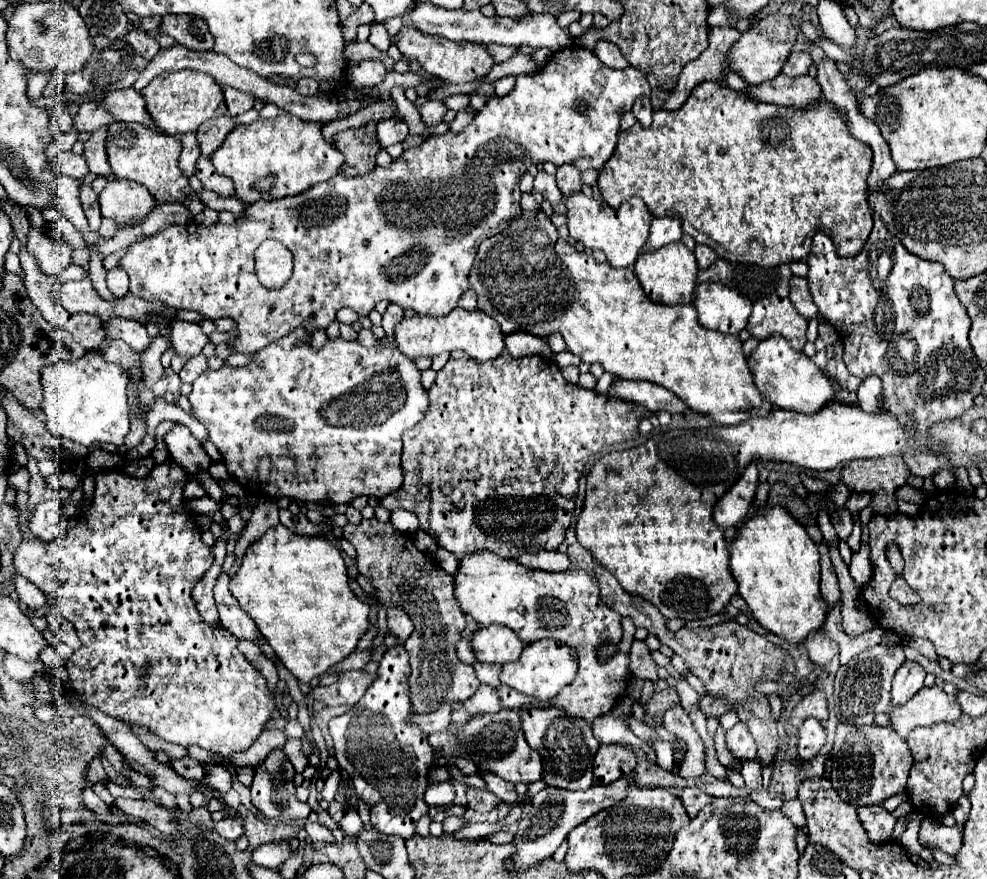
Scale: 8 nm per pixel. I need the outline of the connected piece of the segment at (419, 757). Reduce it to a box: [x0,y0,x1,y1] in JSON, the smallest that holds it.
[330,646,434,834]

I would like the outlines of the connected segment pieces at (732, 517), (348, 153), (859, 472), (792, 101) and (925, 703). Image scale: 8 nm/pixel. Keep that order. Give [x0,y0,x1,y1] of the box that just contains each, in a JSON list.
[[714,462,758,528],[338,128,380,176],[842,456,910,512],[744,76,820,108],[890,686,962,740]]

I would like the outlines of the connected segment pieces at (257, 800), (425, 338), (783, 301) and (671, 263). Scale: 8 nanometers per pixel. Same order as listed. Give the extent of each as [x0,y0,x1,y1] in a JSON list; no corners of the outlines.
[[250,748,312,822],[394,308,504,364],[746,266,808,350],[634,242,698,304]]

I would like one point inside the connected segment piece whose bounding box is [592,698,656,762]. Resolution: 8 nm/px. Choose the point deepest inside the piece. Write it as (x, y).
(609, 728)

